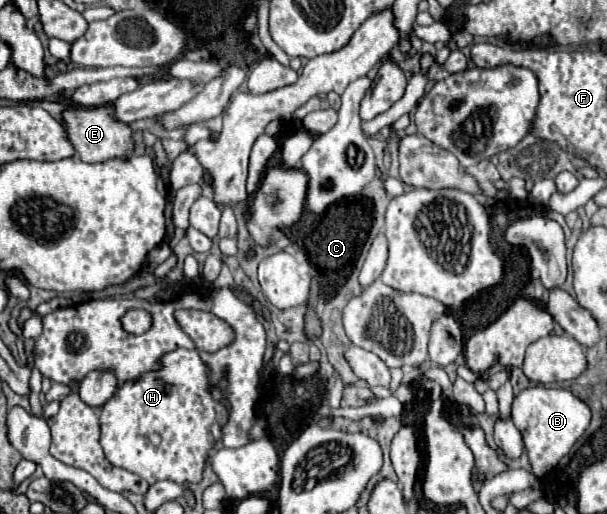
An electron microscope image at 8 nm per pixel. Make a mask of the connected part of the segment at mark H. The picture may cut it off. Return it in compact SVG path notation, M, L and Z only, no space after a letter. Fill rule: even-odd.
M176 348L164 354L160 360L162 368L144 372L132 384L116 388L112 398L100 408L100 444L106 458L120 468L126 468L142 476L148 484L158 480L172 480L176 484L198 484L206 466L208 452L222 438L222 428L228 422L228 408L224 402L216 402L210 396L208 368L200 360L196 350Z

